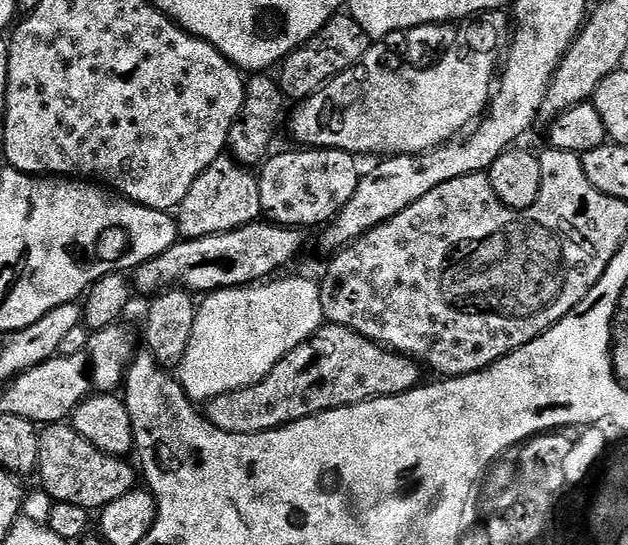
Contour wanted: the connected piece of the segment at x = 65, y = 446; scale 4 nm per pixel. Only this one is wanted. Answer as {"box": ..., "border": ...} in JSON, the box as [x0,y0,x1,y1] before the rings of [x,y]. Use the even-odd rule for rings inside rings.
{"box":[37,423,139,511],"border":[[[66,423],[47,425],[38,435],[37,468],[40,471],[42,469],[42,485],[46,488],[47,495],[51,497],[50,501],[54,503],[72,504],[76,508],[87,511],[101,511],[113,500],[132,492],[139,484],[139,474],[136,472],[135,466],[133,464],[130,466],[128,462],[129,460],[121,457],[113,457],[107,453],[101,453],[96,447],[92,447],[92,443],[88,443]]]}

